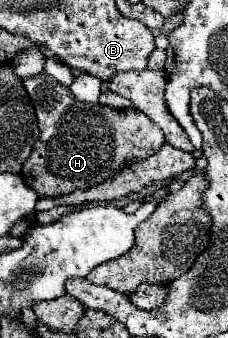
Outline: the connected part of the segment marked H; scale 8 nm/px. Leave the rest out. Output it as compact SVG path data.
M44 72L40 76L24 80L24 86L38 116L40 138L22 166L22 178L28 186L32 186L32 190L36 190L40 198L62 198L66 194L72 194L74 190L88 190L92 186L98 186L100 182L110 180L116 172L132 166L134 162L142 162L150 154L156 154L164 144L162 130L136 108L114 110L112 106L104 104L84 104L72 96L68 86L62 86Z

